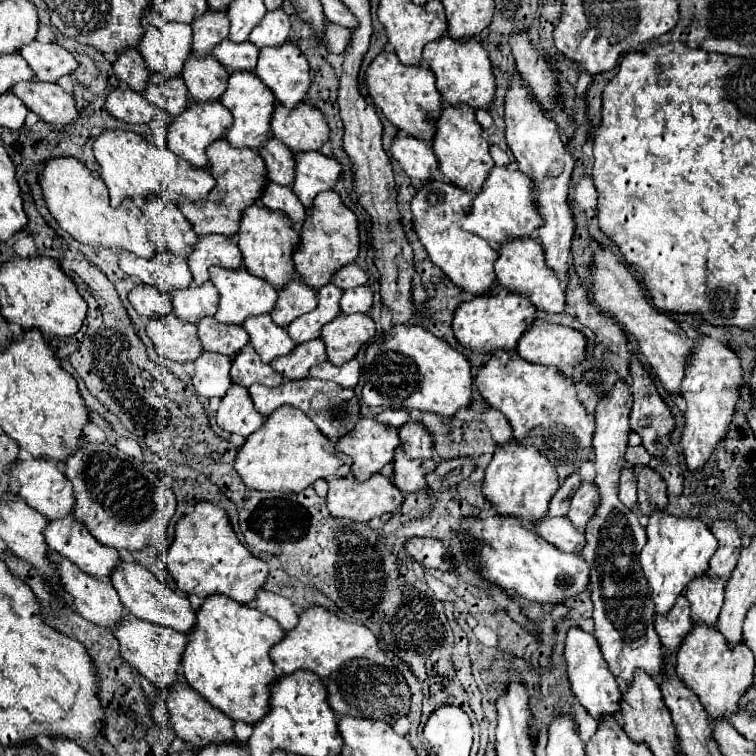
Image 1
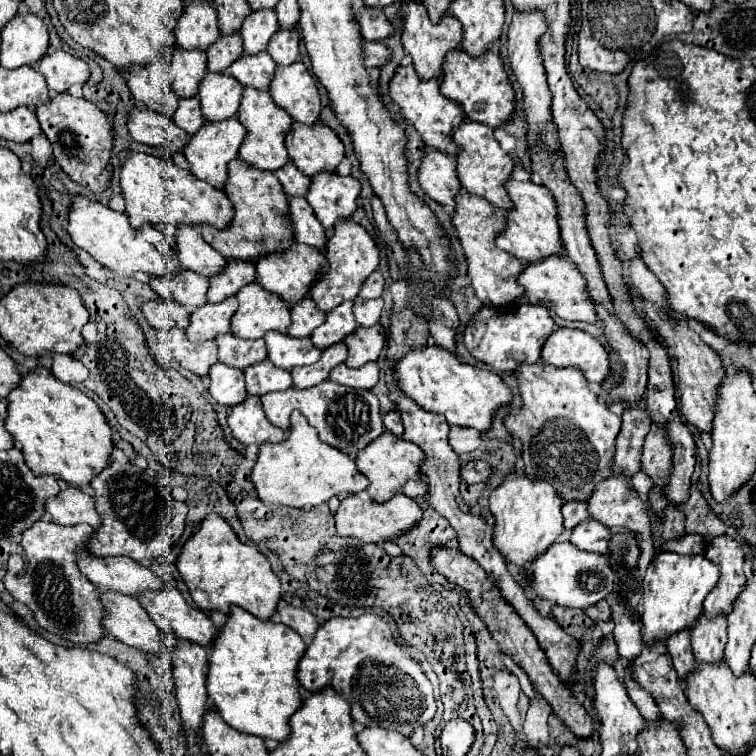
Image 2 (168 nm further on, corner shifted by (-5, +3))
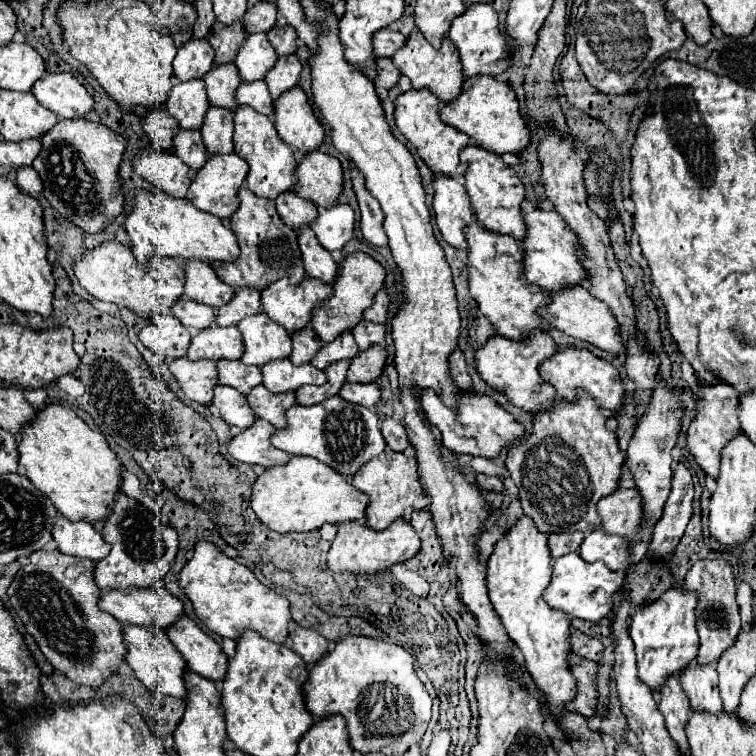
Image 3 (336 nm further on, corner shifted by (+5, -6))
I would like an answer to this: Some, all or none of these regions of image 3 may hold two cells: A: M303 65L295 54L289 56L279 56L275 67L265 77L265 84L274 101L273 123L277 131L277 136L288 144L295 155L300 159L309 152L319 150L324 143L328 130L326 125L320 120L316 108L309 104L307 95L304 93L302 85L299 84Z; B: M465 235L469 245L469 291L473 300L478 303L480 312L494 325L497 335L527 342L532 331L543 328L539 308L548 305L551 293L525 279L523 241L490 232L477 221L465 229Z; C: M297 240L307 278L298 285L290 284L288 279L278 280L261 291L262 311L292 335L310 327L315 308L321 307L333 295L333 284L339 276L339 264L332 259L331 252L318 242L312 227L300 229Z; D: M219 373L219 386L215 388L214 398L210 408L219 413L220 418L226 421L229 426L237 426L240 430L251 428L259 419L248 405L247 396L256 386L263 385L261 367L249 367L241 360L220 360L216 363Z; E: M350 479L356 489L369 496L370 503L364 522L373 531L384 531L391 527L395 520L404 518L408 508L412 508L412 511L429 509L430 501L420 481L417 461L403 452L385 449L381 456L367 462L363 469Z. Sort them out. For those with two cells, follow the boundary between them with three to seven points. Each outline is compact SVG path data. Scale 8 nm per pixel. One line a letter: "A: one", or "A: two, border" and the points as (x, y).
A: two, border (299, 85), (292, 87), (274, 101)
B: one
C: two, border (307, 277), (313, 276), (332, 285)
D: two, border (219, 385), (231, 386), (246, 396)
E: one

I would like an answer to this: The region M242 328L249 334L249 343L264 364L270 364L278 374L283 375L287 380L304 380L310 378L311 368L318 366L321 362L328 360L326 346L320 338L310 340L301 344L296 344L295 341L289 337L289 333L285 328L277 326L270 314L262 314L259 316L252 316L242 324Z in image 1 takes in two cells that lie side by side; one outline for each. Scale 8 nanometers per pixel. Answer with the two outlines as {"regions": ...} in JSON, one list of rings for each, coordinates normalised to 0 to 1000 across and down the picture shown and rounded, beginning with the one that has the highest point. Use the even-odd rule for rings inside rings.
{"regions":[[[[357,415],[333,418],[320,434],[329,442],[329,454],[349,481],[358,483],[365,474],[386,468],[393,458],[380,437],[361,426]]],[[[419,447],[394,455],[386,468],[365,474],[358,484],[380,503],[392,504],[410,500],[411,487],[433,476],[430,454]]]]}

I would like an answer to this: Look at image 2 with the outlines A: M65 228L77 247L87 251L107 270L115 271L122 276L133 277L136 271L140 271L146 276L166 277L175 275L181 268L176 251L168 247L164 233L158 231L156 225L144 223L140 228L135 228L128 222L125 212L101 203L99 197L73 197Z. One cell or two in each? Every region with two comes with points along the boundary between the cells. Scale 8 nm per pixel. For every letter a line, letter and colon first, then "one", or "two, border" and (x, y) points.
A: one

